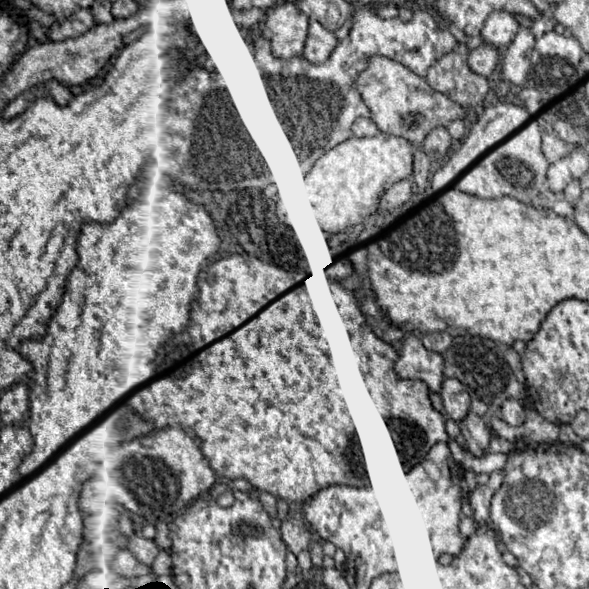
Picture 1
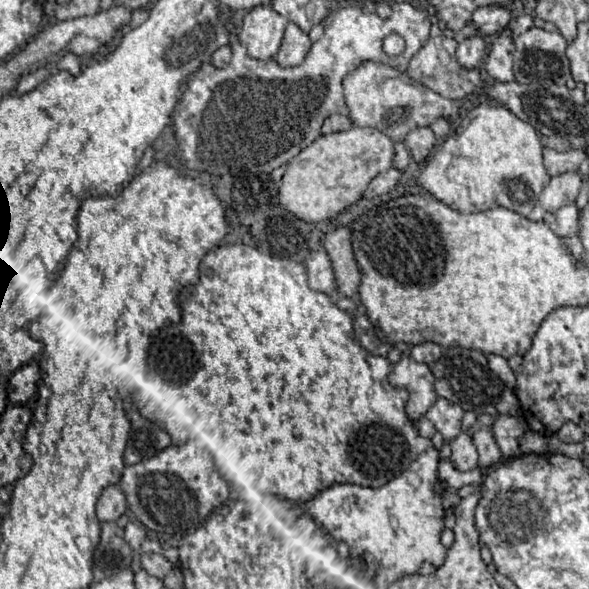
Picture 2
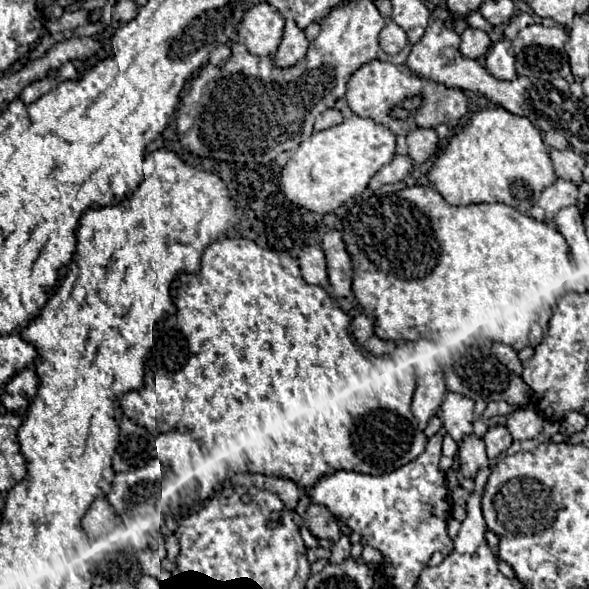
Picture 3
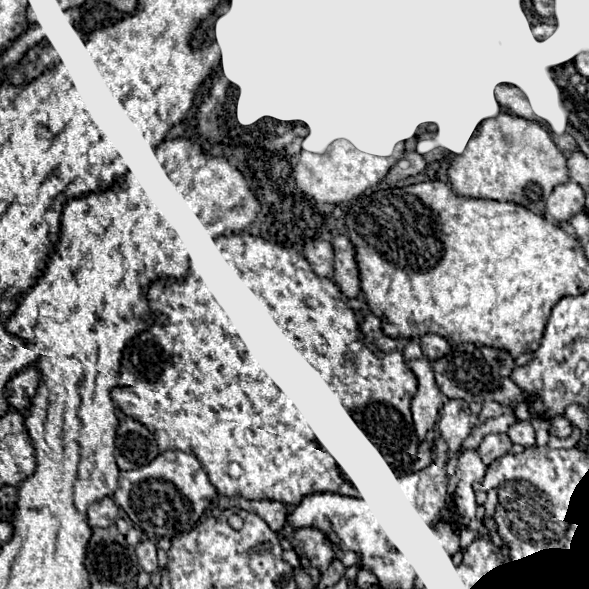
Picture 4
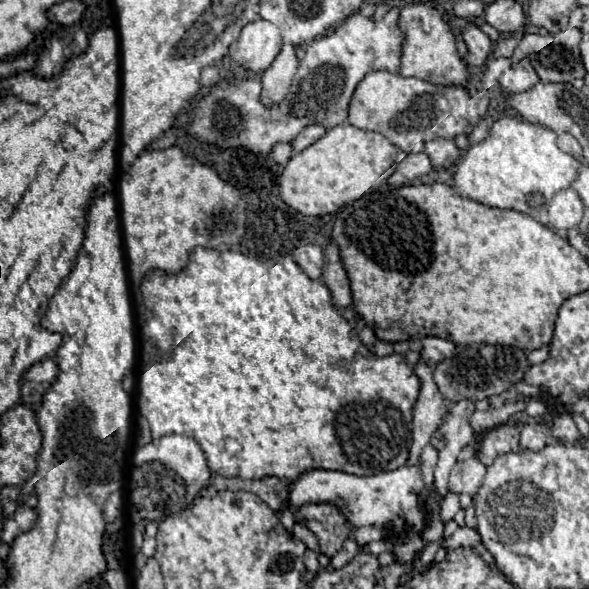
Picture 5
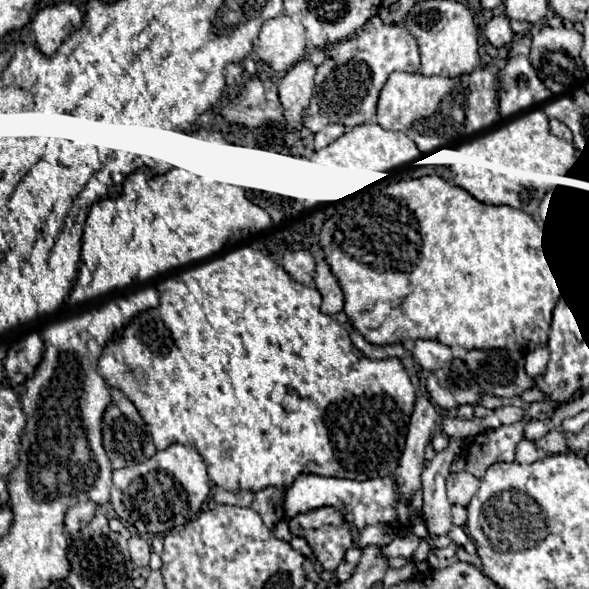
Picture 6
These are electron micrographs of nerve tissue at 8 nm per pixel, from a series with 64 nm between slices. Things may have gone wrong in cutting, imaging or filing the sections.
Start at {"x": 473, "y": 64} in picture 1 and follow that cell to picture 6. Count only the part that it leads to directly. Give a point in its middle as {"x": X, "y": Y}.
{"x": 498, "y": 32}

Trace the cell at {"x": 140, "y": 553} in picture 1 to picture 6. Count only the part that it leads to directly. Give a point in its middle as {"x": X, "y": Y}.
{"x": 139, "y": 549}

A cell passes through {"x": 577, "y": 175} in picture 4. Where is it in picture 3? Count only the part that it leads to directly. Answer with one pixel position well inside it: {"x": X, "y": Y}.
{"x": 568, "y": 163}

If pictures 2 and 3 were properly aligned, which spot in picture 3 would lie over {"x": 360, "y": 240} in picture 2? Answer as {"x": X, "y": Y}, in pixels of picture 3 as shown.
{"x": 358, "y": 235}

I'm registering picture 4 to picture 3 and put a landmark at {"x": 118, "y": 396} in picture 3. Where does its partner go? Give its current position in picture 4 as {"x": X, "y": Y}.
{"x": 117, "y": 396}

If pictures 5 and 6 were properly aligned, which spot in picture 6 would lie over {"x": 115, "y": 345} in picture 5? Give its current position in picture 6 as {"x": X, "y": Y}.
{"x": 94, "y": 322}

